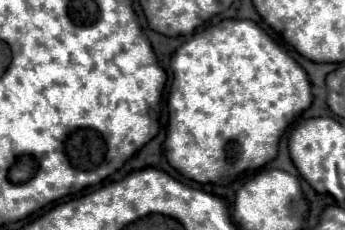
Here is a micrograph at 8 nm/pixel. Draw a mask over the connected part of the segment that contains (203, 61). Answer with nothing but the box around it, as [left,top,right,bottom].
[164,20,312,184]

